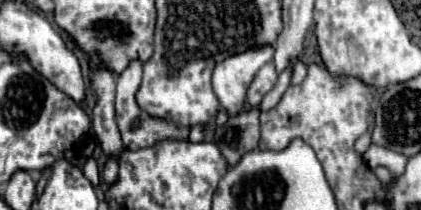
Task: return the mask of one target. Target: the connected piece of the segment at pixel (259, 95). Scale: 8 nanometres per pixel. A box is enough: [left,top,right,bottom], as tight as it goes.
[247,62,277,108]

